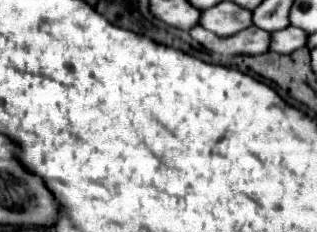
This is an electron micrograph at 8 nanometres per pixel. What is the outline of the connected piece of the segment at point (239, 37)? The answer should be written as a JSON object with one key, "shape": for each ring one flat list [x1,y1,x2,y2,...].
{"shape":[[195,26,191,30,191,36,207,50,223,56,239,56,239,54,257,56,257,54,269,52,269,44,271,44,271,32,265,32,257,26,245,28,229,38,219,38,213,32,205,30,203,26]]}

